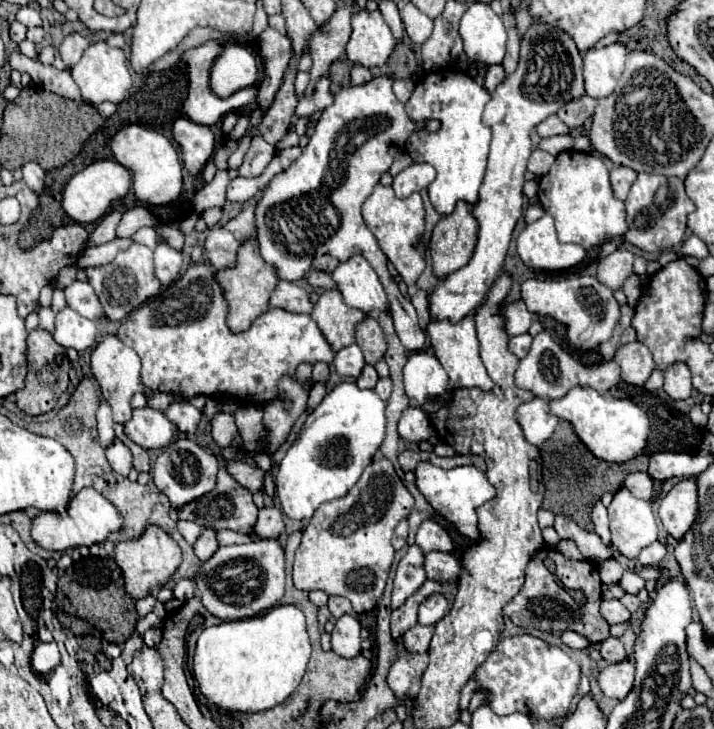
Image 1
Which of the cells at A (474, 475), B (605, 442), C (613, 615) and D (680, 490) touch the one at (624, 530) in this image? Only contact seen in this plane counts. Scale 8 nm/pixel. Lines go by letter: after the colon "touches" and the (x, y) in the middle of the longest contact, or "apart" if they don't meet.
A: apart
B: apart
C: apart
D: touches (657, 518)

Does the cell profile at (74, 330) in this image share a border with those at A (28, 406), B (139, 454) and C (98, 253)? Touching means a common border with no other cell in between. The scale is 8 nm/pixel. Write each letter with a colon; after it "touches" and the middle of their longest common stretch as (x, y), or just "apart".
A: touches (57, 342)
B: apart
C: apart

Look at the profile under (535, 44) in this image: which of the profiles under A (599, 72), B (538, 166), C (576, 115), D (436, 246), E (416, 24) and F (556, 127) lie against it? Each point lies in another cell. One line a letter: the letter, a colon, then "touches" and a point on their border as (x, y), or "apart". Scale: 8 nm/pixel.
A: touches (582, 74)
B: touches (528, 158)
C: touches (567, 101)
D: touches (473, 249)
E: apart
F: touches (543, 120)

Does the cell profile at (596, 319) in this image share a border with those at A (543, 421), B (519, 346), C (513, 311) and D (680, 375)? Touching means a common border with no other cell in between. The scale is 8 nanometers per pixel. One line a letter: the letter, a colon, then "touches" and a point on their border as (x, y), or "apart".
A: apart
B: apart
C: touches (526, 304)
D: apart

